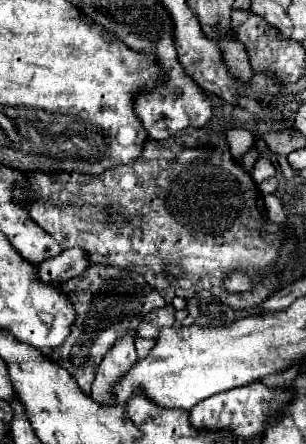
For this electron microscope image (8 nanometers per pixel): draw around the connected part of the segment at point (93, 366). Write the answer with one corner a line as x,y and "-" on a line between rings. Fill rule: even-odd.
90,264
80,276
64,282
62,290
70,294
70,302
76,310
76,320
64,344
54,348
48,357
68,370
68,374
76,380
82,392
90,394
90,386
94,382
98,364
102,362
104,354
112,348
114,340
124,336
128,330
136,330
150,310
162,308
166,306
166,302
144,280
140,272
104,264

